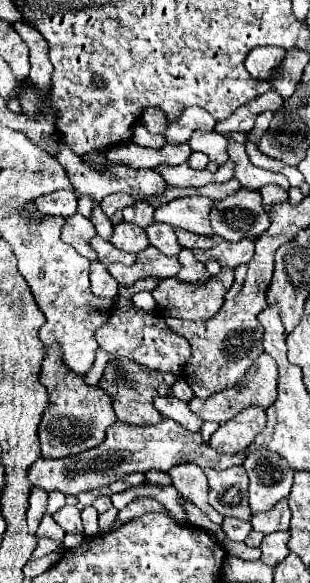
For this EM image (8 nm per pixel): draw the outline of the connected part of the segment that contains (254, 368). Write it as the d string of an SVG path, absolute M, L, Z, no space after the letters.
M261 353L257 357L257 361L253 361L253 365L249 367L249 373L245 373L245 377L241 379L241 385L235 385L233 389L223 389L221 393L215 393L209 399L195 397L195 399L189 401L189 407L203 421L225 423L227 419L235 417L241 409L245 409L249 405L259 405L259 407L267 409L275 399L277 399L277 365L275 365L275 361L267 353Z

